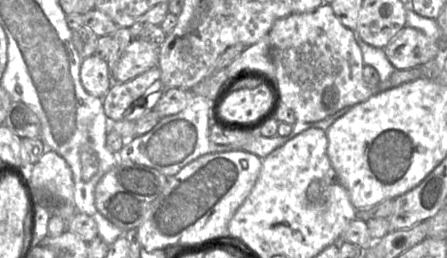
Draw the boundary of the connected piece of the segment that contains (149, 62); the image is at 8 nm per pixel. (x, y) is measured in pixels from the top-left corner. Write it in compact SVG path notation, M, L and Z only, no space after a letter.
M133 38L119 59L111 77L124 83L158 66L159 48Z

